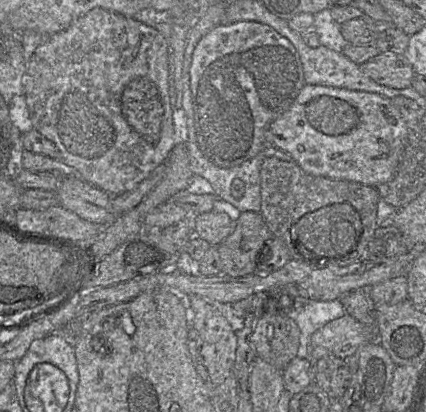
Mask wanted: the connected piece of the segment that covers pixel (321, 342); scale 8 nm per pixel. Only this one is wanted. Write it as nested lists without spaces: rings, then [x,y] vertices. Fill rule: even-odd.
[[[345,313],[316,331],[311,337],[311,346],[324,347],[345,359],[354,355],[362,345],[373,341],[378,341],[377,323],[369,326]]]

